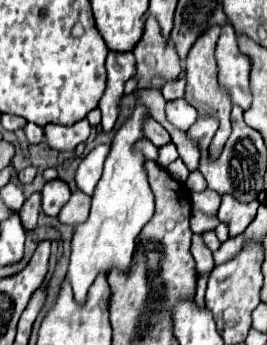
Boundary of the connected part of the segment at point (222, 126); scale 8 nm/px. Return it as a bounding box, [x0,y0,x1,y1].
[185,27,231,155]

